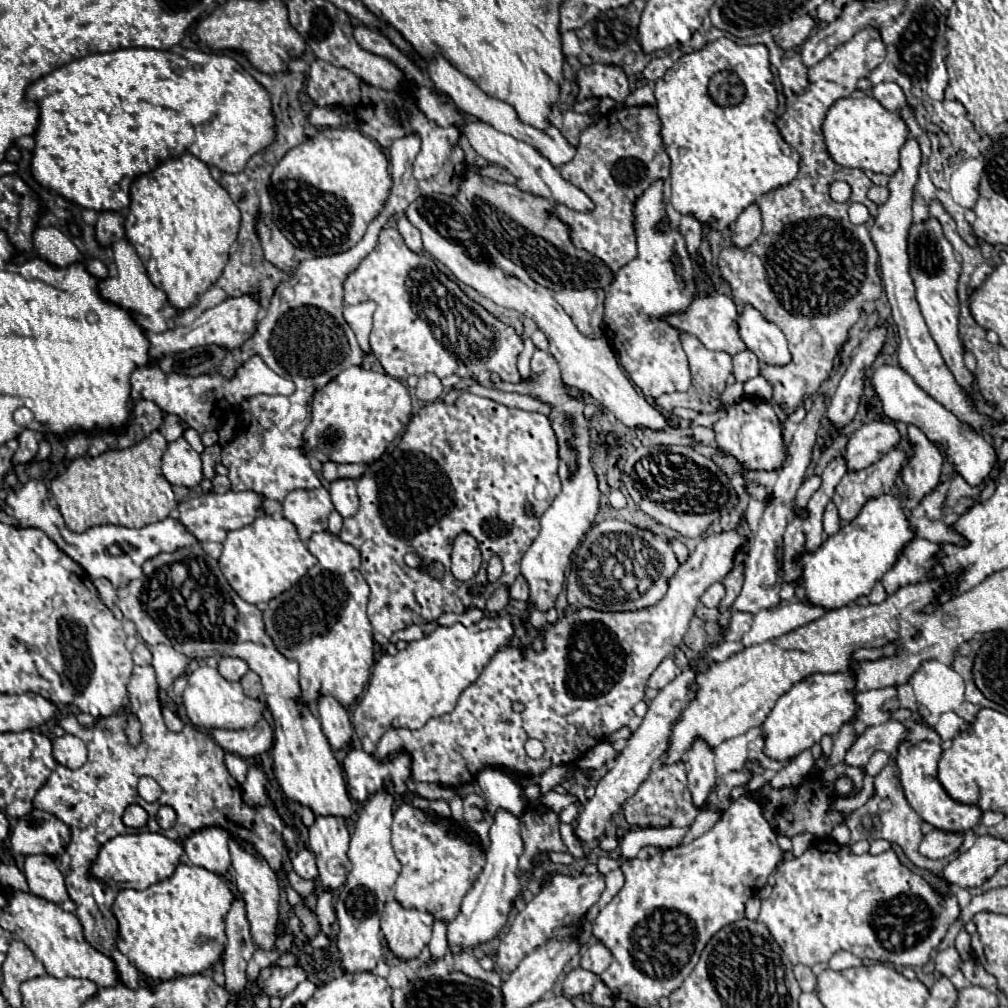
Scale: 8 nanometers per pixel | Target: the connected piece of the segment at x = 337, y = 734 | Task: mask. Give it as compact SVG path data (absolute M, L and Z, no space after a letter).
M320 696L316 702L322 730L332 748L346 748L352 738L352 724L346 708L332 696Z

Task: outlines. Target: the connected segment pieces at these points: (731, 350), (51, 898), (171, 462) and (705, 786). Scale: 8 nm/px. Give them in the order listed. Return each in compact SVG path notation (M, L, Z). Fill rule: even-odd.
M704 296L704 298L696 298L686 310L668 314L666 320L670 322L670 326L678 328L680 332L694 334L708 350L722 350L734 356L736 352L746 348L736 330L736 316L738 316L736 304L728 296Z
M30 854L24 862L24 876L28 880L30 892L48 902L62 904L68 894L64 886L64 876L48 854Z
M182 436L168 444L162 456L162 472L170 484L186 488L194 488L204 478L200 454L194 452Z
M696 738L692 748L686 752L688 762L688 788L692 792L692 800L698 808L702 808L708 800L708 792L716 782L716 768L714 768L714 750L702 740Z

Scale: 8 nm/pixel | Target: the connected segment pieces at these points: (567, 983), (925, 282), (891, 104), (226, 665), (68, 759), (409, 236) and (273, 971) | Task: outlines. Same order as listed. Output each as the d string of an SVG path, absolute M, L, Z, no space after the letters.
M574 968L564 978L564 996L566 998L578 998L588 992L592 992L596 984L596 976L584 968Z
M928 218L922 222L914 222L908 234L908 256L910 256L910 276L916 286L916 300L920 304L920 312L928 324L930 336L940 348L940 354L954 374L956 382L964 388L968 394L972 384L972 374L964 366L964 346L958 332L958 274L962 272L960 262L956 260L954 248L950 242L946 242L946 236L942 234L942 226L936 218Z
M880 82L876 86L872 86L872 96L888 110L896 112L898 108L906 106L906 98L904 98L904 92L898 84L894 82Z
M224 656L218 660L218 672L226 678L226 680L240 680L246 672L248 672L248 664L240 658L232 658L232 656Z
M72 734L54 740L54 758L68 768L80 768L86 762L86 744Z
M402 218L398 222L398 232L404 236L404 242L412 252L418 252L418 254L422 252L422 234L418 234L416 226L412 226L406 218Z
M268 966L260 972L258 984L268 996L278 996L284 998L290 994L300 982L306 980L306 972L300 966L292 968L278 968L278 966Z

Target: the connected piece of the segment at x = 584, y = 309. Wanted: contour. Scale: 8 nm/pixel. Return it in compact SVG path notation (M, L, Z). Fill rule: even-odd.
M558 290L554 292L554 298L562 308L566 308L566 314L572 318L572 322L578 326L578 330L586 336L602 336L602 304L604 304L604 290Z

